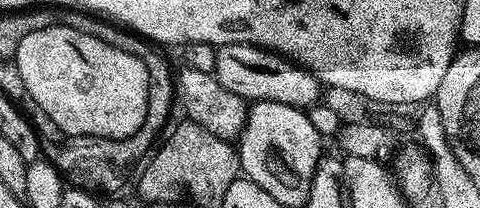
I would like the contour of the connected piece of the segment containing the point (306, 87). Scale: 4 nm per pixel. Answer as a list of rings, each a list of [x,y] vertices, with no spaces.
[[[248,42],[218,47],[215,51],[214,75],[221,88],[229,88],[233,96],[241,96],[248,103],[276,102],[308,108],[318,103],[321,98],[321,84],[308,70],[304,70],[290,58],[276,54],[274,50],[251,46]]]

